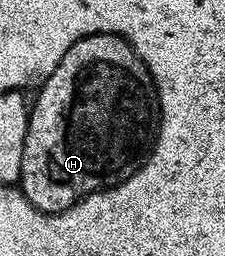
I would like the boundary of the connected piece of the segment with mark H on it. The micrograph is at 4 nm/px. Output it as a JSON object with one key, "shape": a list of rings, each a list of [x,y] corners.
{"shape":[[[86,36],[85,38],[81,38],[75,44],[71,44],[69,46],[69,50],[64,52],[63,57],[61,58],[61,62],[55,65],[54,70],[52,70],[49,75],[47,75],[47,79],[42,81],[38,85],[37,91],[39,93],[35,96],[35,104],[30,105],[29,115],[27,117],[27,133],[25,134],[25,146],[21,150],[21,174],[19,175],[18,187],[21,189],[23,193],[23,197],[27,199],[31,205],[37,210],[41,210],[42,212],[63,212],[66,208],[72,208],[77,201],[83,199],[84,196],[89,192],[97,192],[100,188],[111,188],[114,184],[119,184],[122,180],[128,180],[131,175],[139,169],[139,167],[143,164],[144,160],[147,159],[147,156],[151,152],[151,147],[155,144],[155,138],[159,130],[159,99],[157,98],[157,94],[155,93],[155,83],[151,81],[151,75],[149,74],[149,70],[146,66],[141,62],[141,58],[137,58],[137,54],[133,50],[133,46],[129,46],[129,42],[123,39],[122,36]]]}

